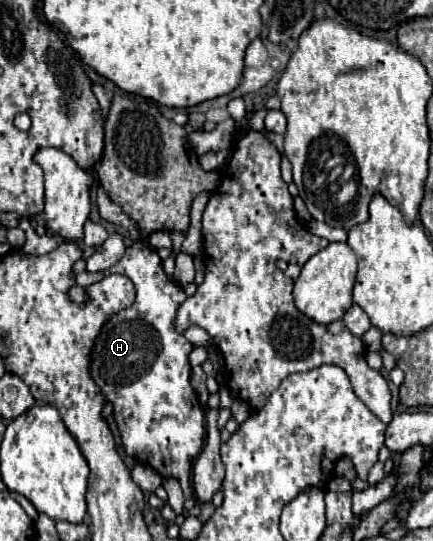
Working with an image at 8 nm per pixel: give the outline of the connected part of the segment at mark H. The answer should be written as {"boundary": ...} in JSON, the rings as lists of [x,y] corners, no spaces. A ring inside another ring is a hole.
{"boundary":[[[141,239],[133,241],[125,255],[121,257],[121,261],[117,265],[113,265],[111,269],[103,271],[103,273],[81,273],[75,277],[73,287],[69,289],[69,299],[73,303],[83,303],[87,299],[87,287],[101,281],[105,275],[121,271],[123,275],[127,275],[133,285],[135,285],[135,301],[129,309],[121,309],[119,313],[111,315],[107,319],[107,323],[101,327],[93,349],[91,349],[91,367],[89,367],[89,375],[95,381],[95,385],[103,391],[105,399],[113,405],[113,417],[117,421],[119,427],[119,435],[121,435],[121,445],[125,449],[127,455],[135,457],[137,461],[151,465],[157,473],[161,473],[163,477],[175,477],[179,479],[183,493],[187,497],[185,501],[185,509],[191,509],[197,505],[193,487],[191,487],[191,465],[195,461],[195,457],[199,455],[203,441],[205,441],[205,415],[201,411],[199,399],[191,387],[191,365],[189,365],[189,353],[193,351],[193,345],[179,335],[173,329],[173,317],[177,313],[177,305],[181,301],[185,301],[185,293],[183,289],[165,275],[163,271],[163,263],[157,255],[155,249],[147,247]]]}

